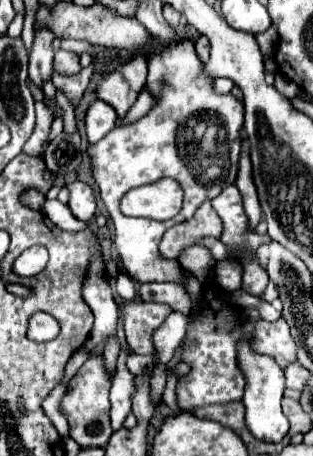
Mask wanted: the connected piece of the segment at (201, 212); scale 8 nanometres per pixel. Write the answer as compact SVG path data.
M203 202L199 206L199 210L195 212L195 216L187 222L181 222L181 224L175 224L173 228L169 228L161 240L161 254L165 258L177 258L177 254L187 248L187 246L193 246L199 238L203 236L215 236L219 238L221 234L221 220L217 216L217 212L213 210L211 202Z

